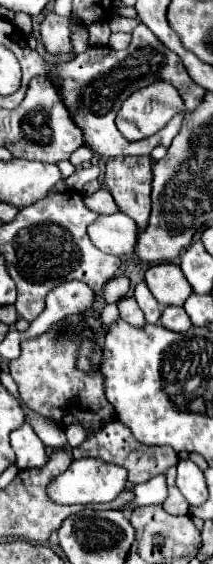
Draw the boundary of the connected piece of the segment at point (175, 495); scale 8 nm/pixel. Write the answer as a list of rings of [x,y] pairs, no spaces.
[[[169,468],[167,470],[167,486],[169,486],[169,496],[167,500],[163,502],[163,508],[169,512],[169,514],[187,514],[189,512],[189,506],[185,502],[185,498],[179,494],[179,488],[175,484],[175,468]]]

